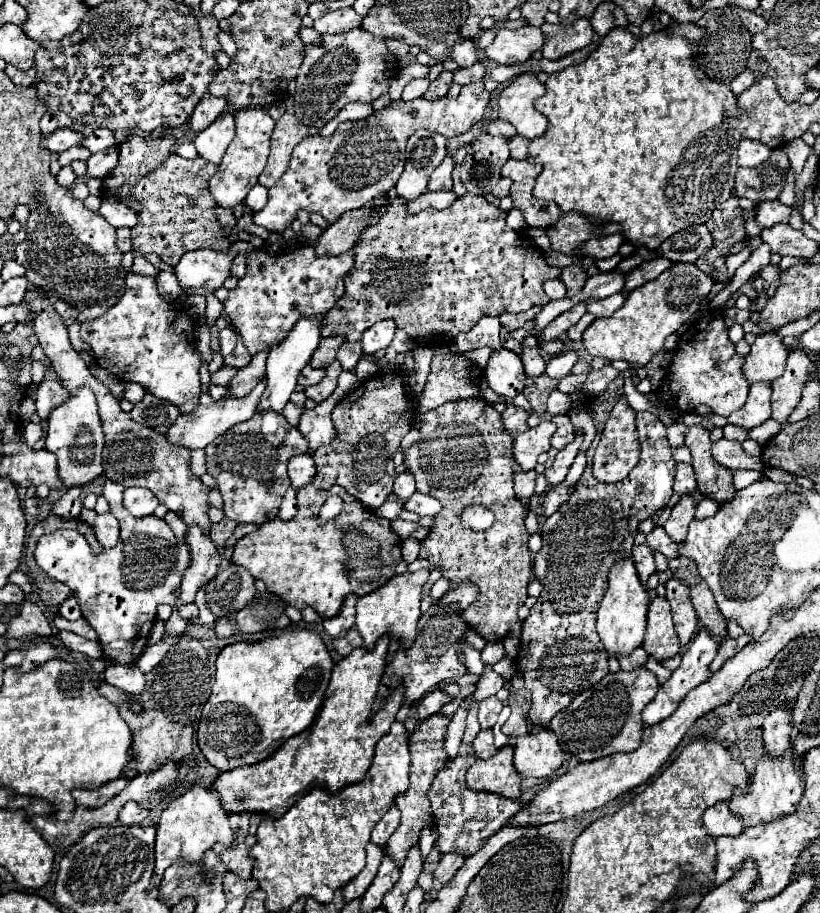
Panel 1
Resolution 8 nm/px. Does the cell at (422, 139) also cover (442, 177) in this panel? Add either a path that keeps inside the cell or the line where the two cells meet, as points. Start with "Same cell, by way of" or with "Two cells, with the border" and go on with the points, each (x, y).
Two cells, with the border (429, 192), (428, 183), (430, 177), (432, 176), (434, 169), (436, 169), (436, 167), (438, 167), (438, 165), (442, 163), (444, 157), (448, 153)

